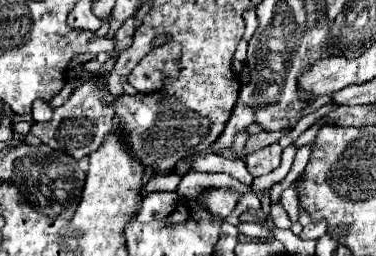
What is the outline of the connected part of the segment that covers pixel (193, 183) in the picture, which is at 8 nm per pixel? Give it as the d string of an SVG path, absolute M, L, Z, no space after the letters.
M189 171L179 187L177 187L177 195L181 199L197 199L199 191L207 189L207 187L225 187L237 193L255 193L251 185L245 185L237 179L233 179L227 173L197 173L197 171Z

